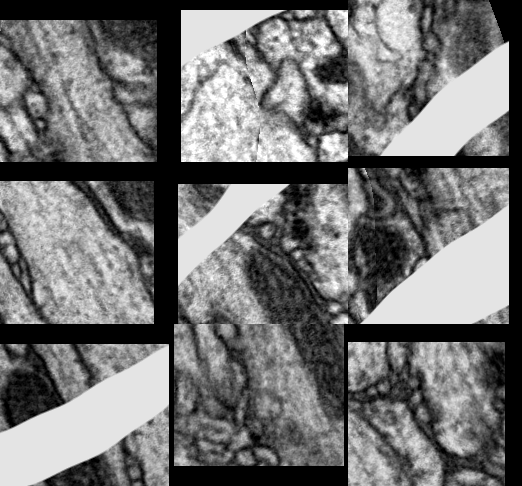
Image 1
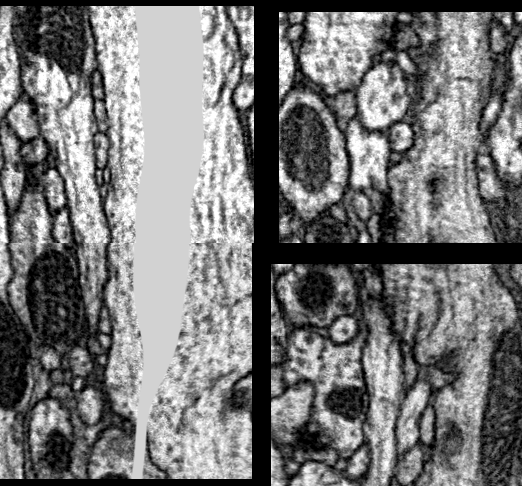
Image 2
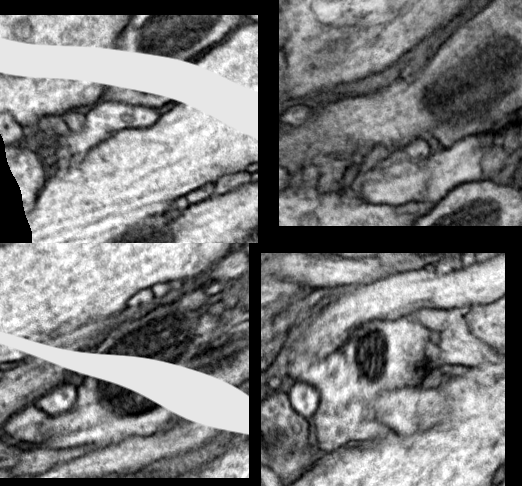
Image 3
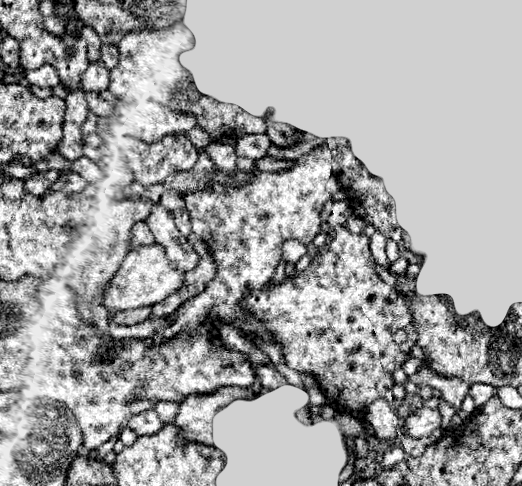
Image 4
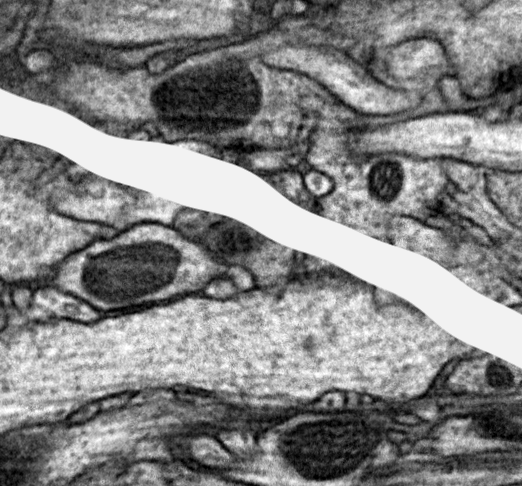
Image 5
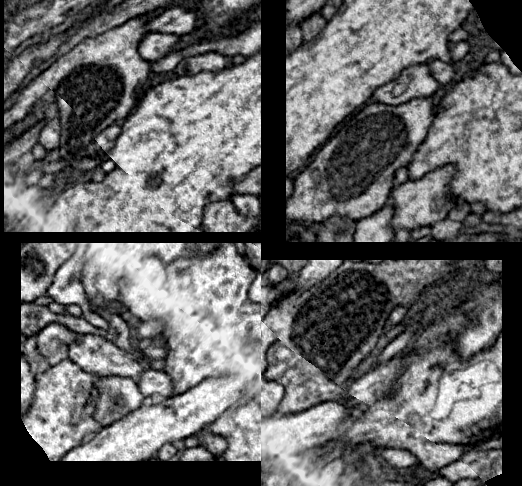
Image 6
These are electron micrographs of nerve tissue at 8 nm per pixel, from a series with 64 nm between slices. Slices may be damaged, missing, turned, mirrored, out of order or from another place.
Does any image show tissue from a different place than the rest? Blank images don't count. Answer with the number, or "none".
4

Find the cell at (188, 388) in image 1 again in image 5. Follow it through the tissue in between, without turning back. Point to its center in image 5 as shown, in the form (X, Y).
(465, 175)

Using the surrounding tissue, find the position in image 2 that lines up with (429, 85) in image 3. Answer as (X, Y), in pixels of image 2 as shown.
(454, 174)

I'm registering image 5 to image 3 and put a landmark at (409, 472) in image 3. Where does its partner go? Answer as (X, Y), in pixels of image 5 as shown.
(370, 328)

